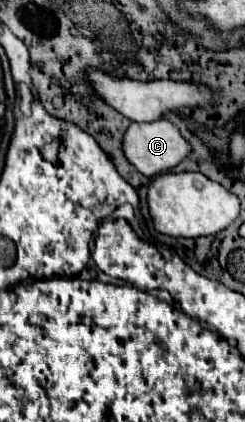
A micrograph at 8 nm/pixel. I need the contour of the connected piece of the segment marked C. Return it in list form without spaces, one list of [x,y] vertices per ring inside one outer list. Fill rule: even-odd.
[[[158,119],[152,123],[132,123],[124,133],[122,151],[124,151],[126,159],[138,169],[138,173],[142,173],[144,177],[154,177],[154,175],[178,165],[190,153],[190,145],[180,135],[178,127],[174,127],[166,119]]]

